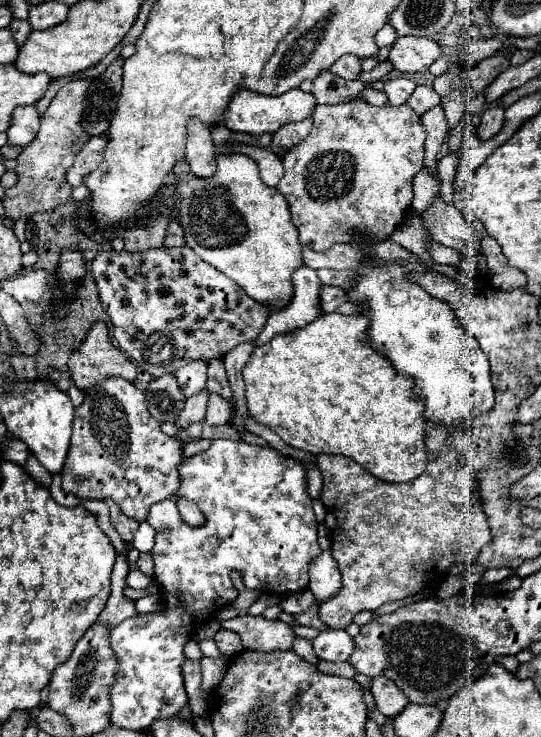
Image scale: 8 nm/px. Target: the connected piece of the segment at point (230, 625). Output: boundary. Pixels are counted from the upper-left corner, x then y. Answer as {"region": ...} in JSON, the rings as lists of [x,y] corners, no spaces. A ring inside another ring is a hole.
{"region":[[[236,616],[232,620],[220,622],[222,628],[240,634],[246,650],[294,650],[296,634],[282,620],[268,620],[262,616]]]}

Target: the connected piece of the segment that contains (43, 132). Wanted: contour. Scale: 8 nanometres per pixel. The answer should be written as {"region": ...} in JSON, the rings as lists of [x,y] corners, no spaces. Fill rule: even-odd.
{"region":[[[80,78],[68,82],[58,90],[58,94],[52,98],[48,110],[42,116],[42,126],[36,138],[16,158],[18,182],[10,190],[4,190],[2,198],[4,212],[10,220],[30,218],[38,212],[54,210],[56,206],[72,198],[72,186],[66,182],[66,170],[72,166],[82,146],[90,140],[90,136],[82,130],[82,112],[88,84],[90,84],[88,78]]]}

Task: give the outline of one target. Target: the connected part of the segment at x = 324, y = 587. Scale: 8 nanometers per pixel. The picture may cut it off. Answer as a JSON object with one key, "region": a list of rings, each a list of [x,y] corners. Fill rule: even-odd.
{"region":[[[322,550],[320,556],[312,560],[312,564],[308,566],[308,578],[310,578],[308,588],[312,590],[318,602],[324,602],[326,598],[334,596],[342,588],[338,564],[332,558],[330,550]]]}

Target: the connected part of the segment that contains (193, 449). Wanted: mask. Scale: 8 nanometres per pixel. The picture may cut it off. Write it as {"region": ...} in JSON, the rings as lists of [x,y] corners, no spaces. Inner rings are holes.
{"region":[[[206,439],[194,440],[184,445],[183,453],[186,457],[194,456],[204,450],[207,450],[210,446],[210,441]]]}

